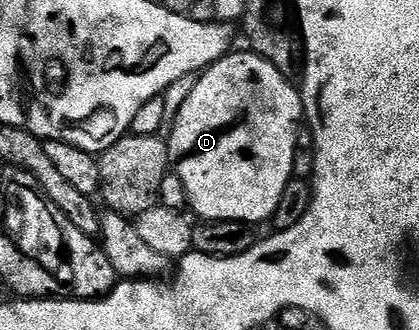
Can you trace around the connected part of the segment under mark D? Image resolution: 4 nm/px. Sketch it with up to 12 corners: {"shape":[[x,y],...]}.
{"shape":[[251,50],[199,73],[167,133],[187,207],[271,221],[299,87]]}

